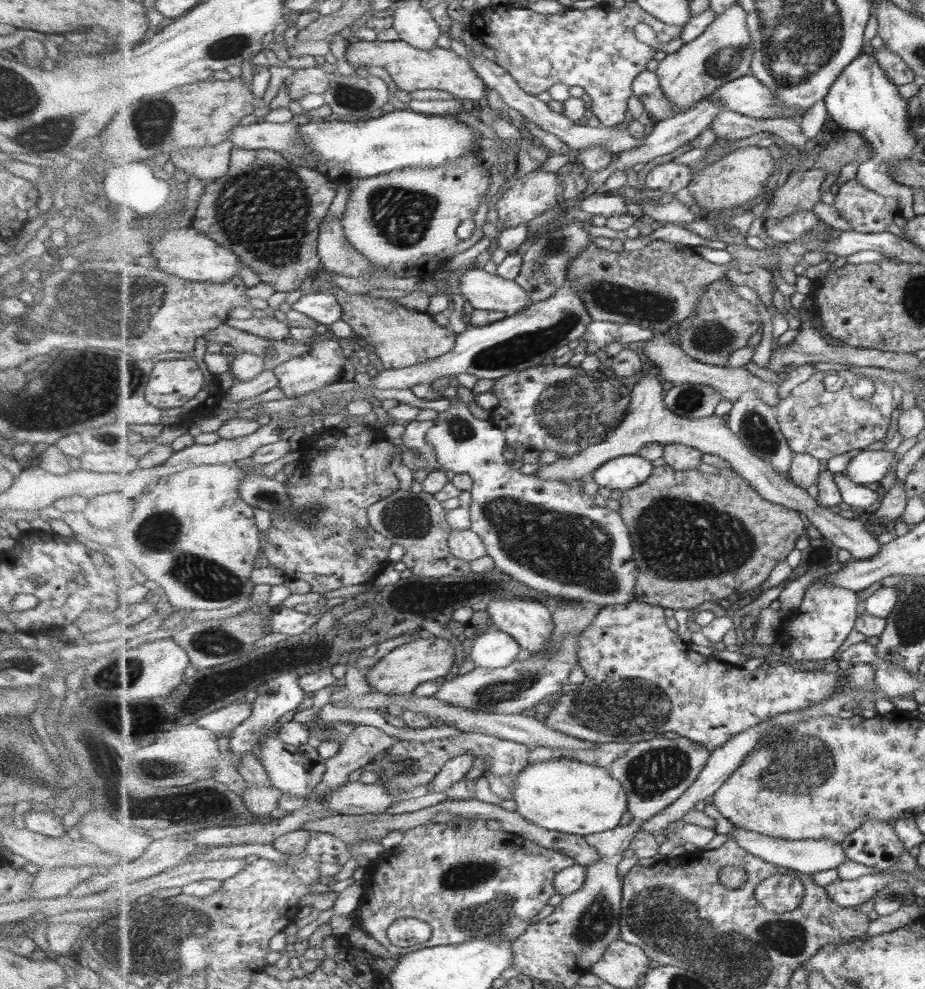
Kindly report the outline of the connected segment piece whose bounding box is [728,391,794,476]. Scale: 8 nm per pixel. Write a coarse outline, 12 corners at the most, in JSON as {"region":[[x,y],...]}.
{"region":[[744,392],[728,427],[790,476],[791,454],[776,408]]}

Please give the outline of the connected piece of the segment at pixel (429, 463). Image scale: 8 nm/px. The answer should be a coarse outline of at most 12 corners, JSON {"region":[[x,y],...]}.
{"region":[[436,419],[413,421],[403,433],[403,444],[420,452],[426,470],[442,470],[428,432]]}

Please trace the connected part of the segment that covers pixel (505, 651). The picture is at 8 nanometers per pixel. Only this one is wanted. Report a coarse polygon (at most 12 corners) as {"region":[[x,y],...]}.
{"region":[[493,627],[473,641],[477,667],[507,668],[521,648]]}

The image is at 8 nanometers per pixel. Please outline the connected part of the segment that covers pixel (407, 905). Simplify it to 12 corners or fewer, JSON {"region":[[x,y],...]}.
{"region":[[458,818],[417,826],[371,861],[357,910],[394,955],[514,942],[573,862]]}

